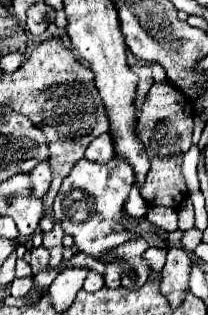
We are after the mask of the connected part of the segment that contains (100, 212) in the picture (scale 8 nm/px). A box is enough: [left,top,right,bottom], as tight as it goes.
[52,157,152,259]

